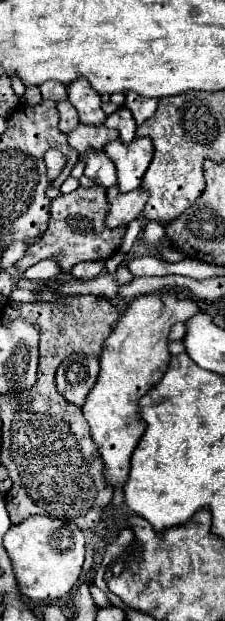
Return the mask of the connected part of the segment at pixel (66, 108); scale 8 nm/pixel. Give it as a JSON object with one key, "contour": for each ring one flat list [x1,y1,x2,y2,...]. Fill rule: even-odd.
{"contour":[[69,100,57,102,57,110,59,110,59,116,61,116,61,120,59,120,59,130,61,130,61,132,67,134,69,130,73,130,73,128,79,124,77,110,71,106]]}

